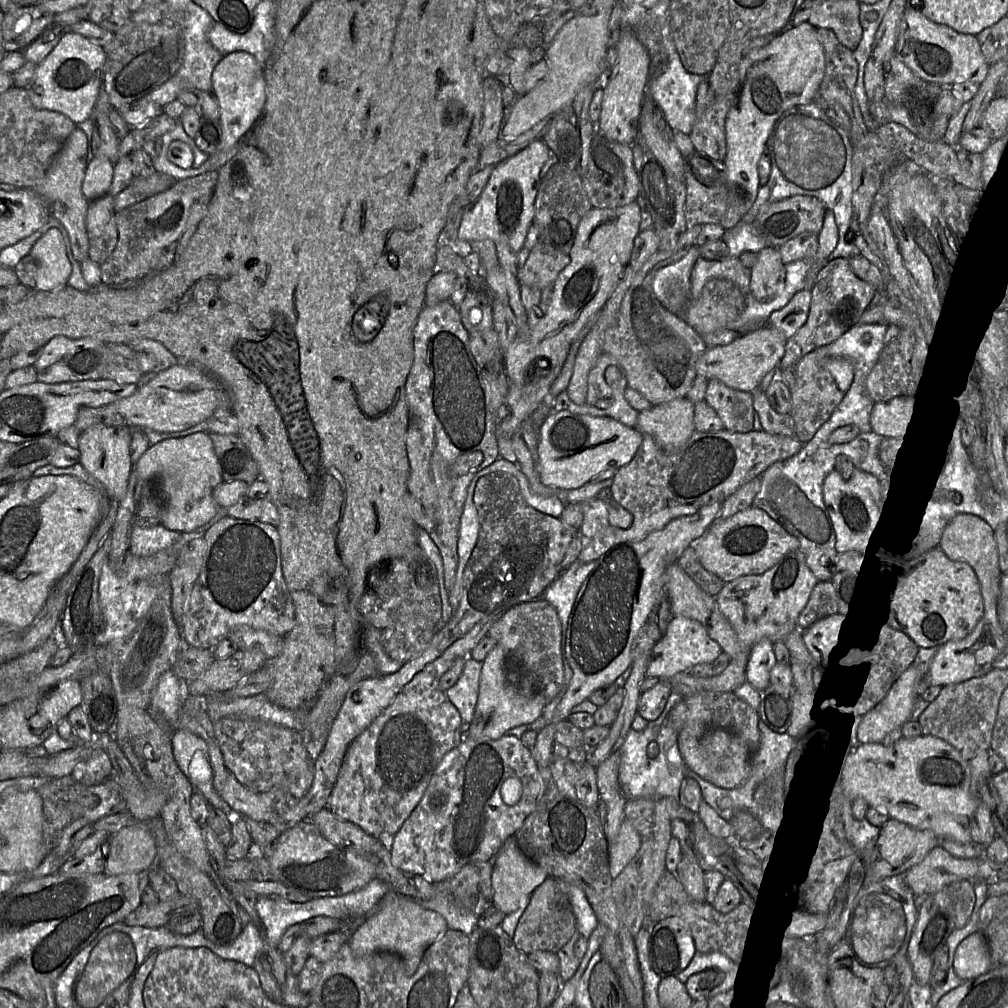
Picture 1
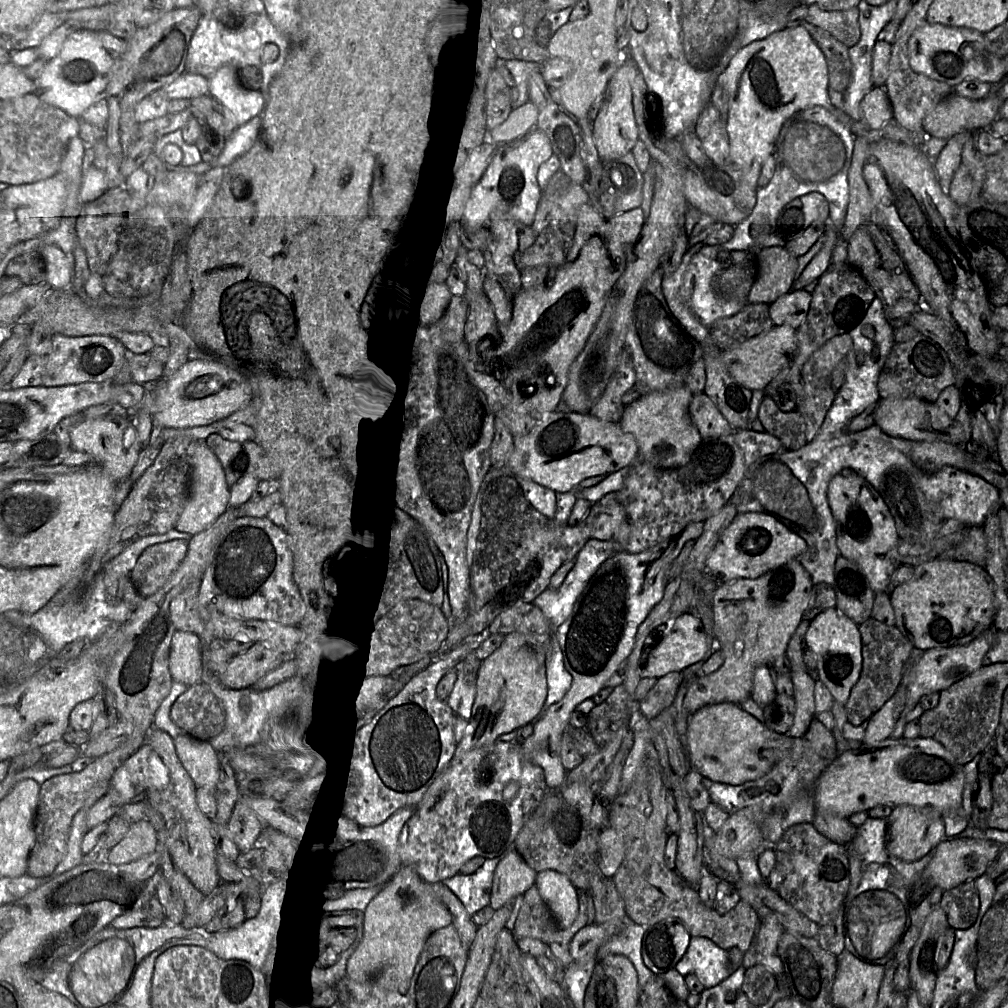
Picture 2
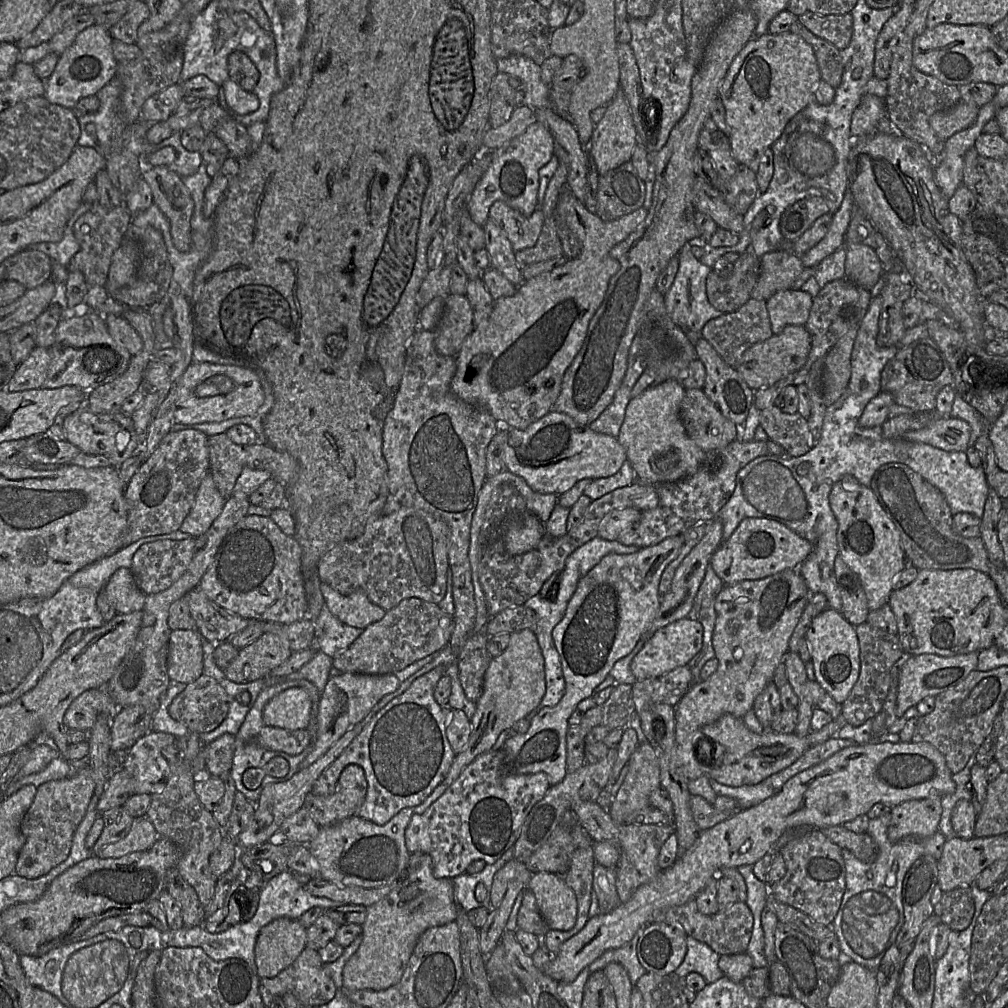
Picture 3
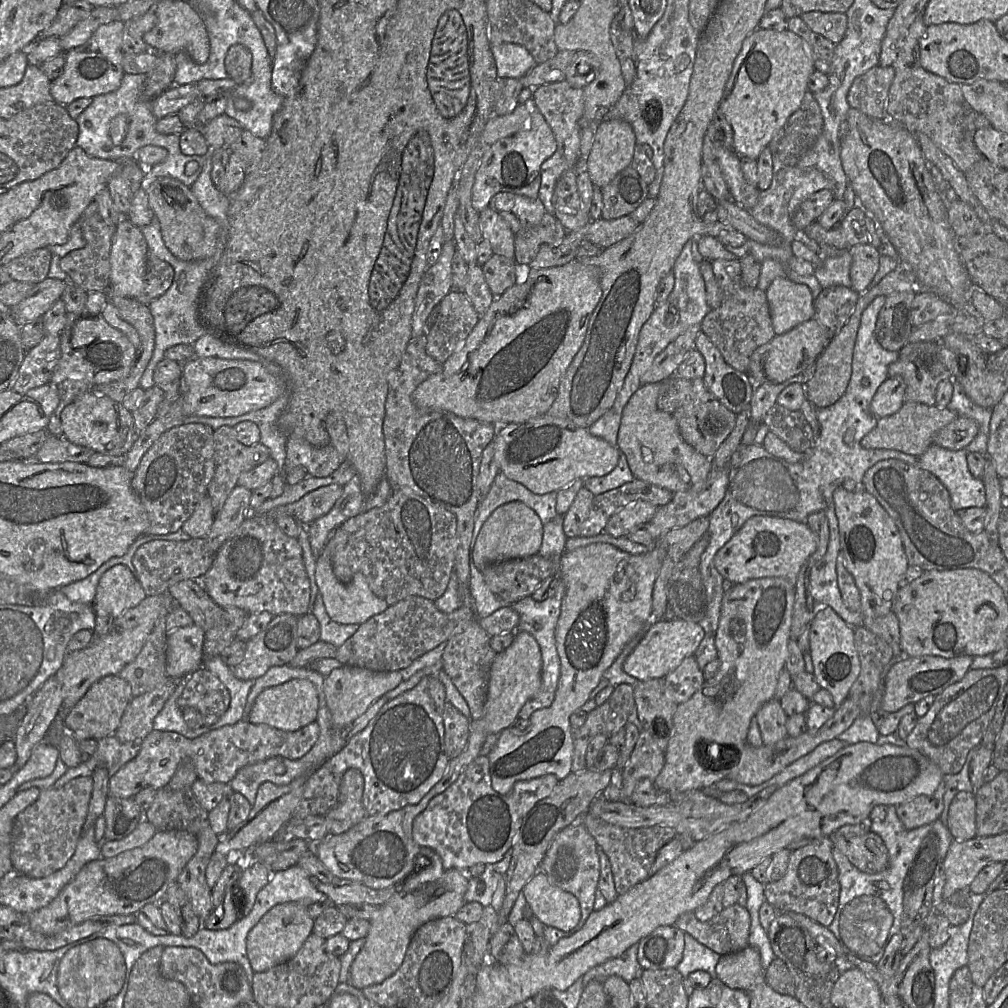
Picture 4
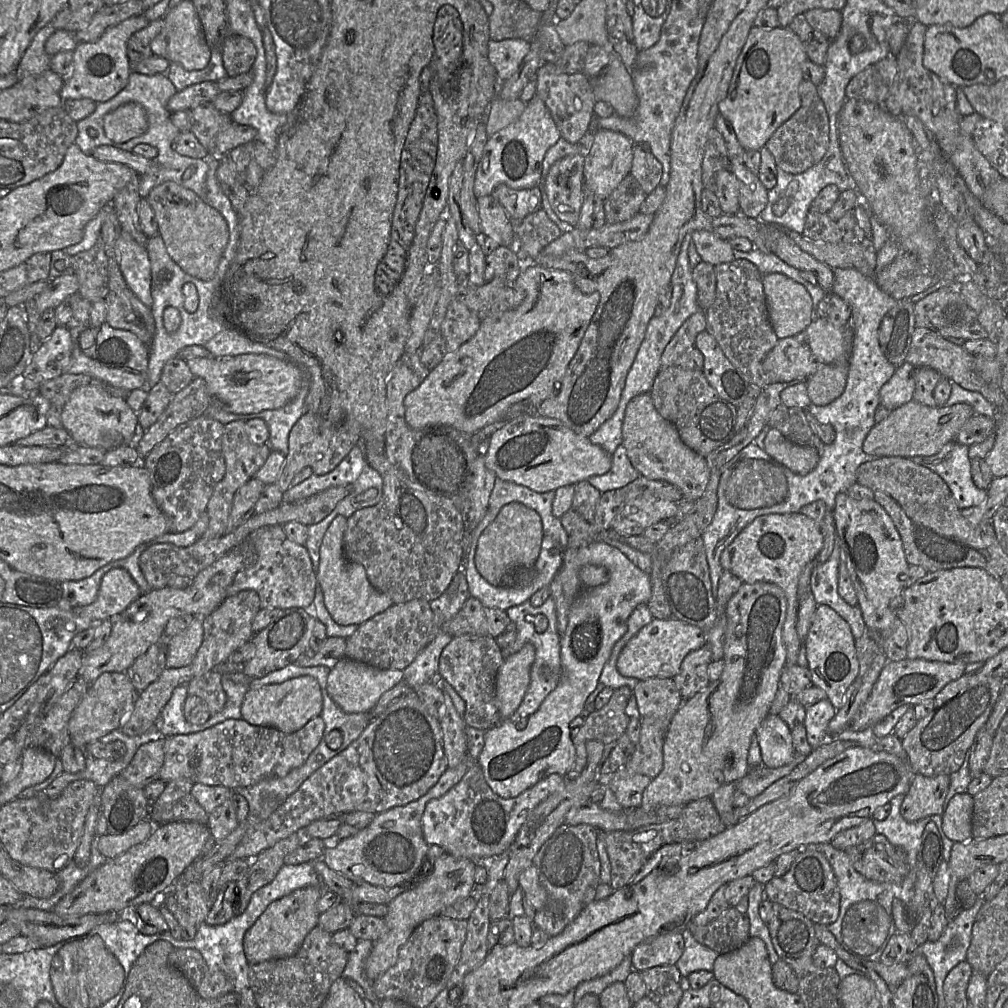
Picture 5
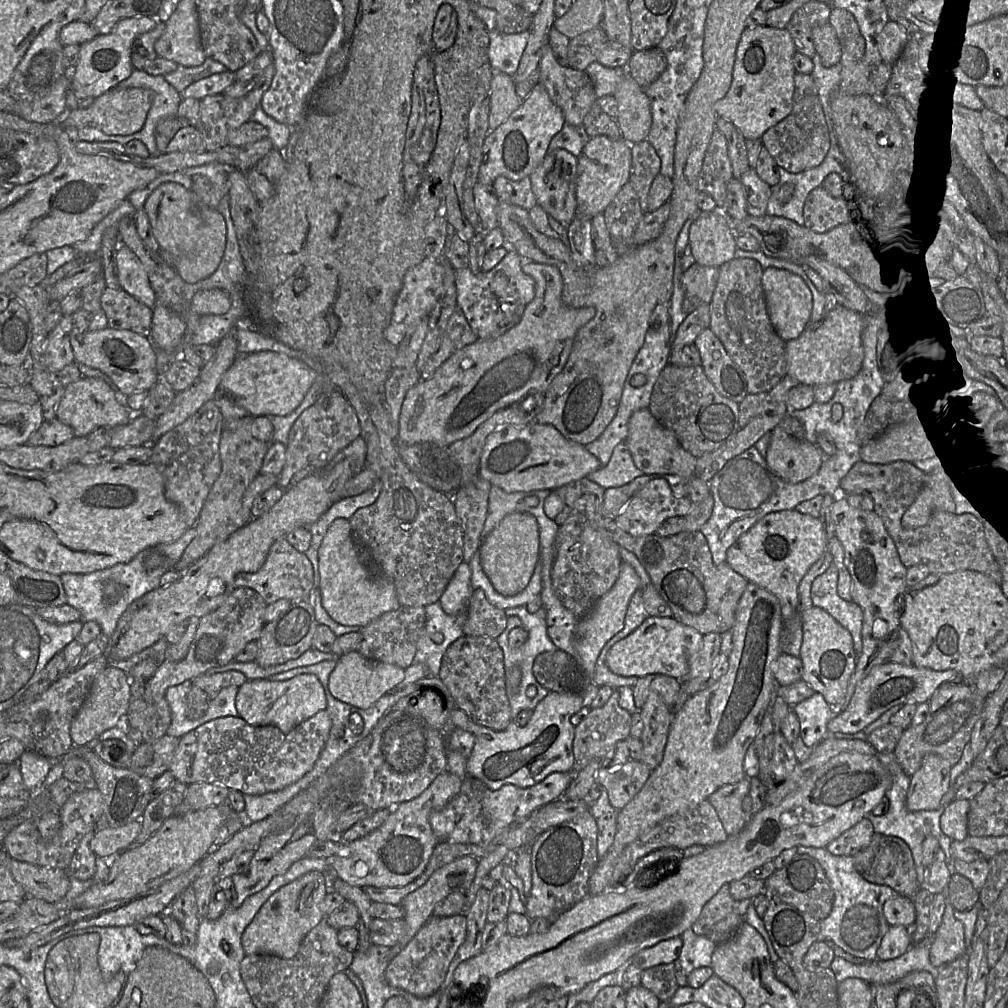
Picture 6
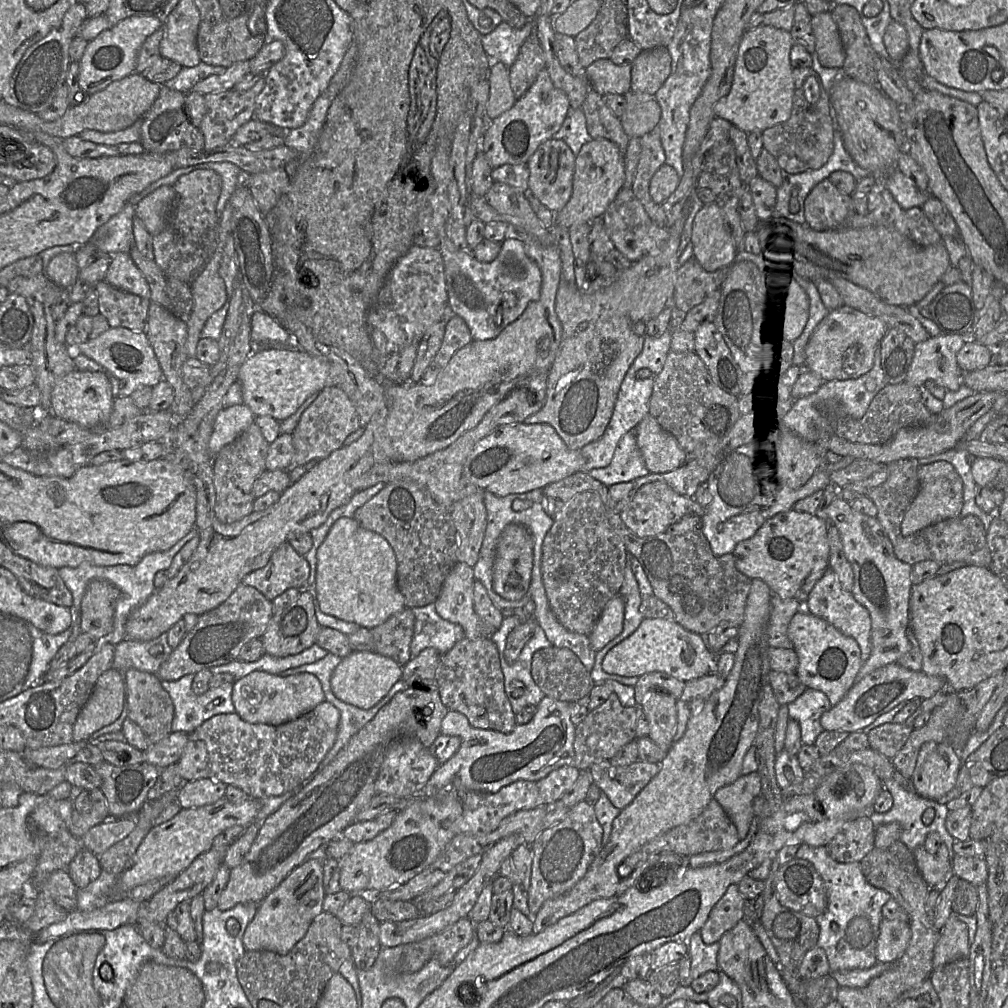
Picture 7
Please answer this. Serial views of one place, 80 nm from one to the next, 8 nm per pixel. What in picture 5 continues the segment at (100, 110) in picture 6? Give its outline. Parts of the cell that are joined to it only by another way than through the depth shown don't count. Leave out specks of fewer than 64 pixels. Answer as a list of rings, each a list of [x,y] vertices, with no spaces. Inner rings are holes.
[[[138,103],[124,104],[104,118],[104,132],[114,143],[125,143],[146,132],[148,128],[145,109]]]

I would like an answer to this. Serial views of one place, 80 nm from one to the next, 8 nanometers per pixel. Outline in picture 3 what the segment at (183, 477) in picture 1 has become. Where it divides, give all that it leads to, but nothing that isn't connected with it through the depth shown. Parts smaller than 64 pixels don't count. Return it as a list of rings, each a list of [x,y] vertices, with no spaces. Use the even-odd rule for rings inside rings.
[[[208,472],[200,484],[194,505],[179,530],[188,533],[191,538],[200,537],[221,514],[225,503],[226,499],[221,496]]]

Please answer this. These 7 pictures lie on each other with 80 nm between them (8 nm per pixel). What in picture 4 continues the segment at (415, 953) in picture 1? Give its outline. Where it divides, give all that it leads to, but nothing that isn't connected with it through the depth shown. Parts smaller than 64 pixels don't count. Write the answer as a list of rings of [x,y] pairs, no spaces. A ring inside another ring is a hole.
[[[434,854],[429,867],[410,874],[399,891],[379,906],[370,920],[365,944],[351,965],[347,982],[363,990],[391,977],[403,963],[411,938],[421,925],[430,920],[454,916],[464,905],[468,880],[467,871],[445,869],[438,854]]]

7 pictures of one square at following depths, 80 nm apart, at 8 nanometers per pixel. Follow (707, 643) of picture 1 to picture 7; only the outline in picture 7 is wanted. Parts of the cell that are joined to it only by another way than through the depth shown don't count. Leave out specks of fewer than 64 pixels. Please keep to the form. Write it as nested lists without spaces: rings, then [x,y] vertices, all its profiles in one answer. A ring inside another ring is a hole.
[[[644,618],[639,627],[605,655],[602,669],[608,674],[640,677],[650,672],[664,672],[683,682],[715,673],[716,657],[702,636],[691,632],[674,619]]]

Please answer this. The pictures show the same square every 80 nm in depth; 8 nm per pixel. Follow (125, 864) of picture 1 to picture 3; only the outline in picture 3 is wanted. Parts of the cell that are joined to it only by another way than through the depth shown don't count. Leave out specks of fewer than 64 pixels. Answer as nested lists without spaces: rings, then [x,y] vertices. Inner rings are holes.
[[[146,817],[135,819],[129,833],[120,841],[104,846],[96,855],[100,858],[120,858],[132,852],[144,851],[158,838],[155,827]]]

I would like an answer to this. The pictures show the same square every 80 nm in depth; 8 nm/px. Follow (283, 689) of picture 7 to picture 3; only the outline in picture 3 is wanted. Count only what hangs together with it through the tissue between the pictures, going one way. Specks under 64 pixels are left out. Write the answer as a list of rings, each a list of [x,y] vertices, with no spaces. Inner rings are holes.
[[[289,687],[272,697],[263,708],[263,722],[287,730],[306,729],[312,701],[301,687]]]

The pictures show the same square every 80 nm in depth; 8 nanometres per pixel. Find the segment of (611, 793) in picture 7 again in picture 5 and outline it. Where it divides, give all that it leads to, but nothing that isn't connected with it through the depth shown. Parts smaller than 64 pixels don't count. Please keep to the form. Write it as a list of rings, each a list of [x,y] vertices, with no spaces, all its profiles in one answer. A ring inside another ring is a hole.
[[[625,768],[610,777],[598,777],[602,787],[610,788],[623,808],[639,807],[642,795],[651,778],[642,774],[628,773]]]

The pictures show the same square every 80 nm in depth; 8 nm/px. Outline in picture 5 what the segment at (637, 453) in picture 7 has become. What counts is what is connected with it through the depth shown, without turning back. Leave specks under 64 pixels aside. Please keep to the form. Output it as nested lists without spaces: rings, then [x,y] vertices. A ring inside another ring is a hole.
[[[620,444],[612,454],[610,470],[603,475],[591,476],[587,481],[601,493],[615,490],[631,483],[641,474],[631,464],[626,448]]]

